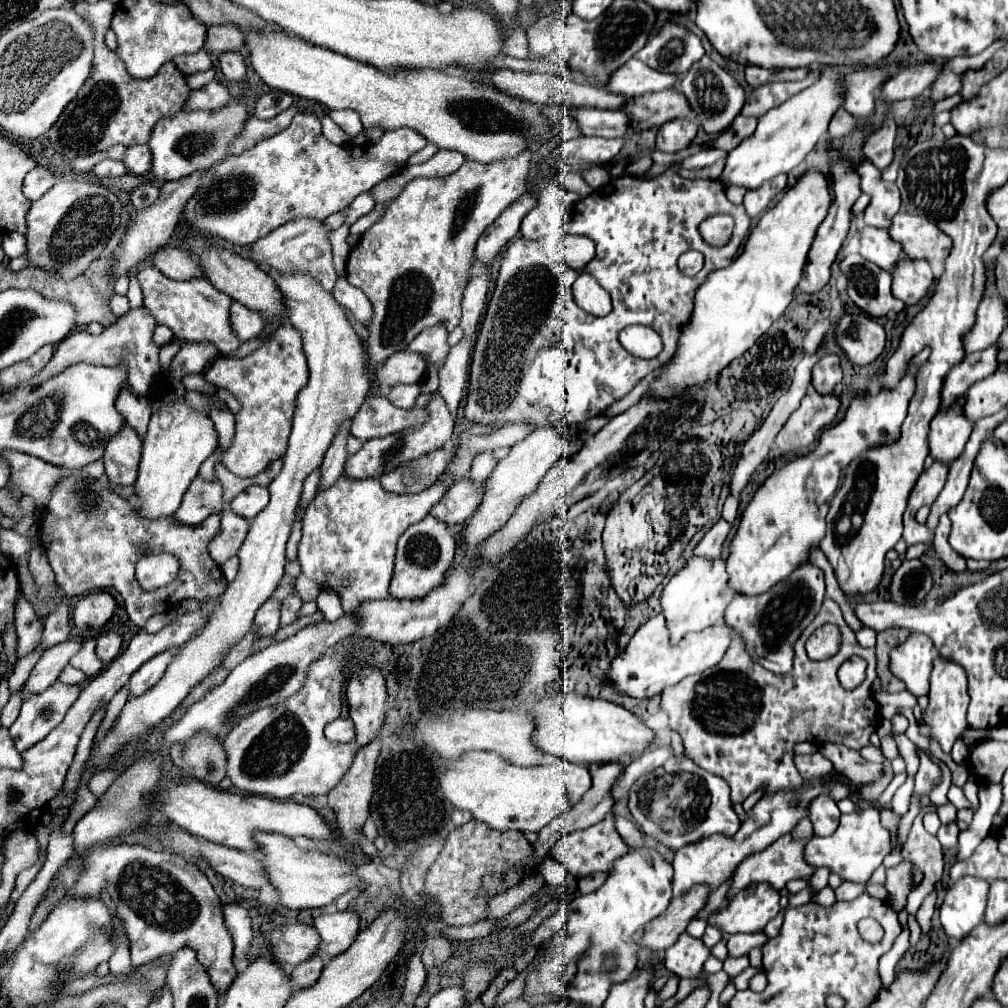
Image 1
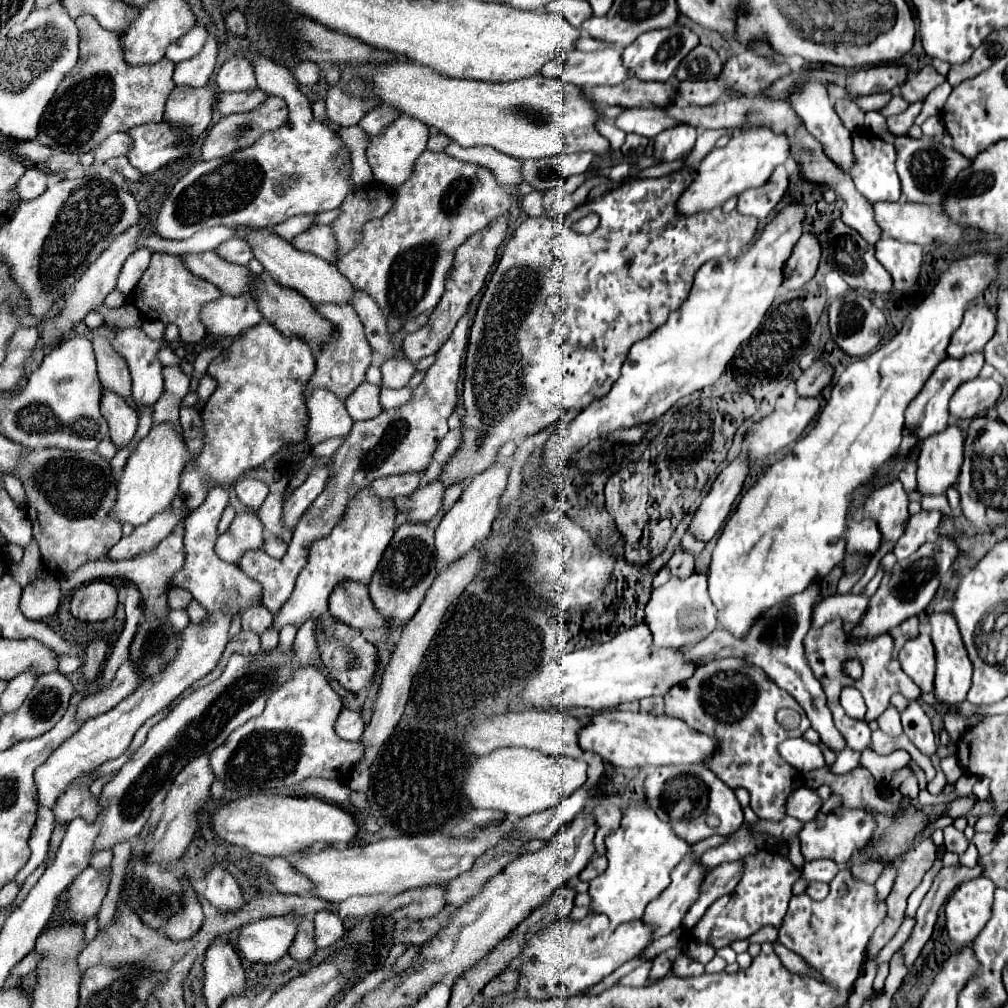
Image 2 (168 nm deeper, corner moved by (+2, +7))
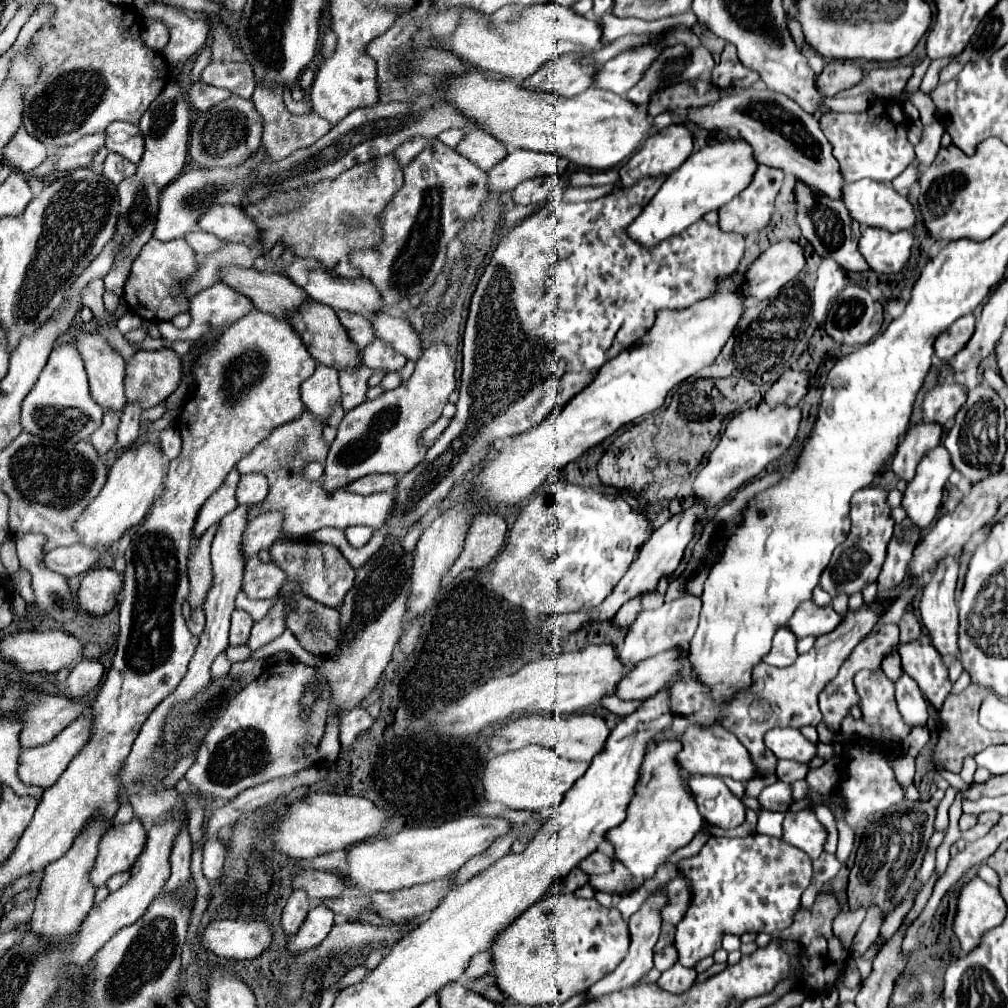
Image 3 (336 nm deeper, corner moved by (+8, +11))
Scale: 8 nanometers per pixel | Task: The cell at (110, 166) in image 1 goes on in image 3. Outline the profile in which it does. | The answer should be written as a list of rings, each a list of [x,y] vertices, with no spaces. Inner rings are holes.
[[[108,153],[106,161],[104,161],[104,175],[118,185],[120,181],[124,181],[126,177],[132,177],[136,173],[136,165],[126,161],[122,155],[118,153]]]

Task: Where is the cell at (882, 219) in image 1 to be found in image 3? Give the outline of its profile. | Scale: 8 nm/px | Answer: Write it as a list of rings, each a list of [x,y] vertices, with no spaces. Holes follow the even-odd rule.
[[[898,109],[898,117],[888,117],[886,111],[862,111],[862,113],[826,113],[820,119],[820,127],[832,145],[832,153],[840,163],[842,175],[848,183],[860,179],[872,179],[878,183],[890,183],[898,177],[910,161],[914,161],[914,147],[906,139],[904,113]]]

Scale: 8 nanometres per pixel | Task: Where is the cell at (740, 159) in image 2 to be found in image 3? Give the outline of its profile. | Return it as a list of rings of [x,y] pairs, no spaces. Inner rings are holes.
[[[742,139],[730,141],[714,141],[690,155],[674,173],[670,173],[668,181],[658,189],[658,193],[650,199],[642,215],[634,219],[628,227],[628,235],[648,247],[682,233],[688,225],[702,219],[704,213],[712,209],[720,209],[738,193],[742,193],[756,173],[756,159],[752,147]]]

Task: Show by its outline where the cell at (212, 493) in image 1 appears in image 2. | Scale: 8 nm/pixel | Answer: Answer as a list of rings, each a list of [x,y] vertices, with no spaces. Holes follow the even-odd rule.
[[[170,507],[158,515],[154,515],[148,523],[136,527],[132,531],[130,537],[122,537],[108,553],[106,557],[116,561],[116,559],[132,559],[138,553],[146,553],[152,547],[158,545],[158,541],[162,541],[166,535],[170,535],[170,531],[174,529],[174,525],[186,517],[186,513],[182,511],[172,511]]]

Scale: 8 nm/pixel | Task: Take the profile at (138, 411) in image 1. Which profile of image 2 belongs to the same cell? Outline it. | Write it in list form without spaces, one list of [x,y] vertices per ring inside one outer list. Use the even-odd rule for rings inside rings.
[[[94,337],[92,343],[98,361],[98,375],[104,389],[128,397],[132,393],[132,377],[128,373],[128,363],[124,363],[124,359],[108,345],[106,337]]]

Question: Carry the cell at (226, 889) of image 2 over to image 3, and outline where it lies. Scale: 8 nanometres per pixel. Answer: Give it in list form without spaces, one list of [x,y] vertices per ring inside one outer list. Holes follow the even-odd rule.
[[[208,839],[204,843],[204,861],[202,861],[204,877],[208,881],[222,879],[224,859],[226,859],[226,847],[224,847],[224,843],[220,843],[218,839]]]

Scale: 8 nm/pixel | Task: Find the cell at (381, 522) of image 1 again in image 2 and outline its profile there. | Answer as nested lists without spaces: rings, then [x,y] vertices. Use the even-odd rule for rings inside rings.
[[[368,487],[362,489],[360,493],[356,493],[356,497],[350,501],[342,521],[332,529],[332,533],[328,537],[312,543],[308,563],[298,575],[294,593],[274,615],[272,629],[280,631],[284,625],[300,627],[304,621],[324,615],[328,611],[328,595],[340,581],[352,579],[358,583],[368,583],[372,579],[372,573],[376,571],[378,561],[394,535],[396,513],[390,505],[392,505],[392,501],[382,501],[382,499],[374,497],[374,493]]]

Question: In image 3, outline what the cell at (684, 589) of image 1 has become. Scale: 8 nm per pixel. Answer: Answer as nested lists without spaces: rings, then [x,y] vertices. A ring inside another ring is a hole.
[[[694,595],[680,597],[658,609],[640,611],[636,621],[628,629],[628,635],[620,649],[620,659],[628,665],[636,665],[638,661],[644,661],[646,657],[652,657],[668,649],[676,649],[678,645],[680,647],[686,645],[690,637],[694,637],[694,629],[698,627],[698,613],[700,613],[700,597],[694,597]]]

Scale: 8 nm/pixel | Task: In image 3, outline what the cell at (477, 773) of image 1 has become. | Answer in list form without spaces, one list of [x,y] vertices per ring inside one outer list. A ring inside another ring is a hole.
[[[526,745],[516,751],[508,751],[492,757],[482,771],[484,799],[490,803],[502,803],[510,809],[542,811],[546,807],[558,807],[564,793],[580,779],[588,769],[586,761],[570,761],[558,757],[552,749],[542,745]]]

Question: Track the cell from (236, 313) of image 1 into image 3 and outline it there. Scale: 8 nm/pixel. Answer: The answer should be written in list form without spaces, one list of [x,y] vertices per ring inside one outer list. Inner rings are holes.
[[[214,283],[212,287],[204,289],[204,291],[198,291],[192,299],[190,299],[190,317],[192,317],[192,323],[186,327],[186,329],[176,329],[172,323],[158,323],[158,329],[160,329],[160,335],[162,339],[174,343],[174,341],[198,341],[200,337],[204,337],[206,333],[212,331],[222,331],[226,329],[228,325],[232,325],[234,321],[238,321],[240,317],[248,315],[250,311],[254,309],[252,301],[248,297],[244,297],[242,293],[230,289],[228,285],[224,283]]]

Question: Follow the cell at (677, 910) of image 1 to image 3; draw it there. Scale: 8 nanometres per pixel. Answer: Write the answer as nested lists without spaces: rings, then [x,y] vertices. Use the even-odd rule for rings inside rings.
[[[552,895],[548,899],[540,899],[528,911],[524,911],[492,945],[494,955],[494,975],[502,993],[508,999],[522,1005],[558,1005],[568,1001],[570,997],[582,993],[596,981],[600,981],[606,973],[610,973],[624,957],[630,945],[628,923],[622,919],[616,907],[602,907],[594,899],[580,899],[576,895]]]

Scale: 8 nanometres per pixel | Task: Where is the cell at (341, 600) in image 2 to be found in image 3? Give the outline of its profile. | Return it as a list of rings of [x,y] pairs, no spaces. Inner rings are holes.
[[[278,539],[270,547],[272,561],[280,565],[290,581],[300,581],[302,591],[312,597],[314,601],[338,609],[346,597],[346,593],[354,585],[354,569],[352,565],[342,557],[342,553],[334,545],[324,545],[324,543],[308,543],[308,541],[284,541]]]

